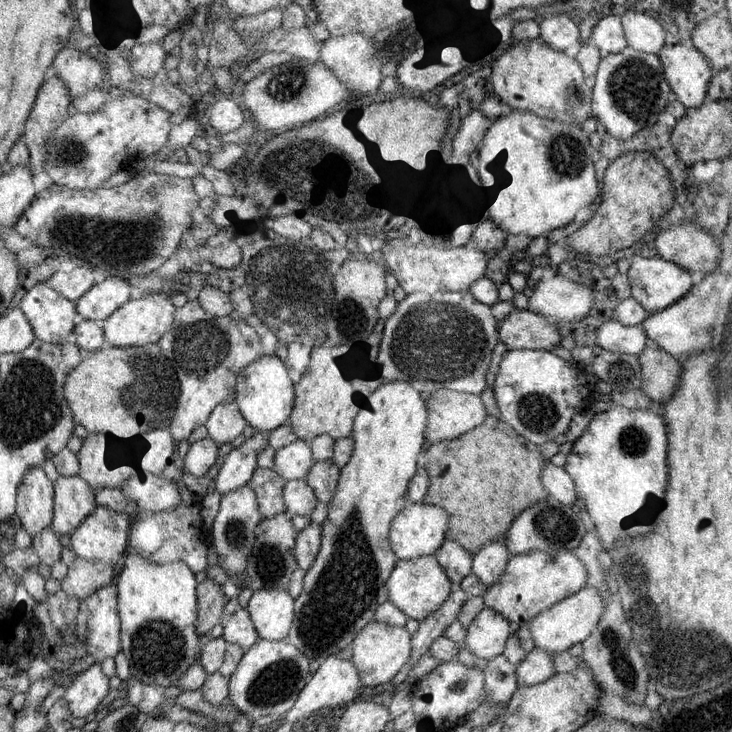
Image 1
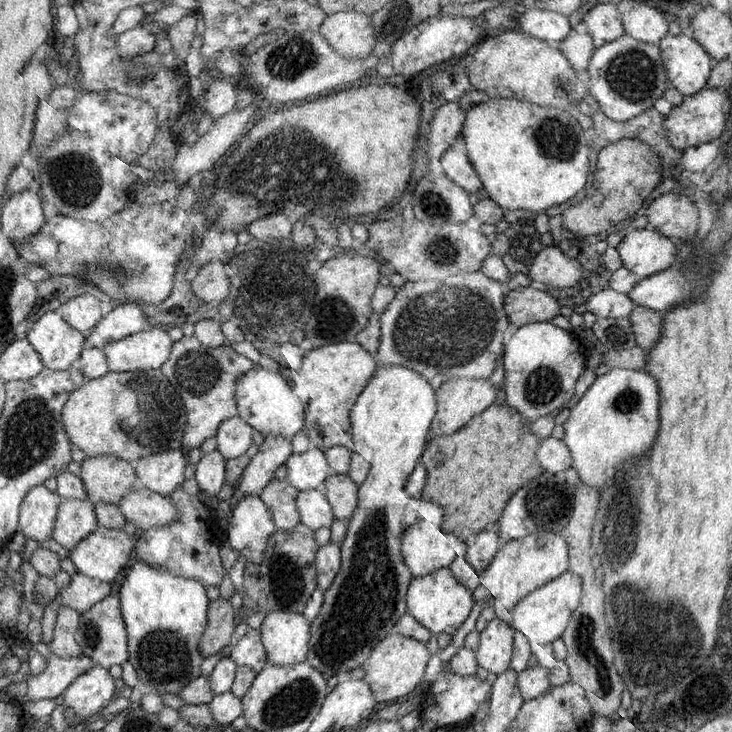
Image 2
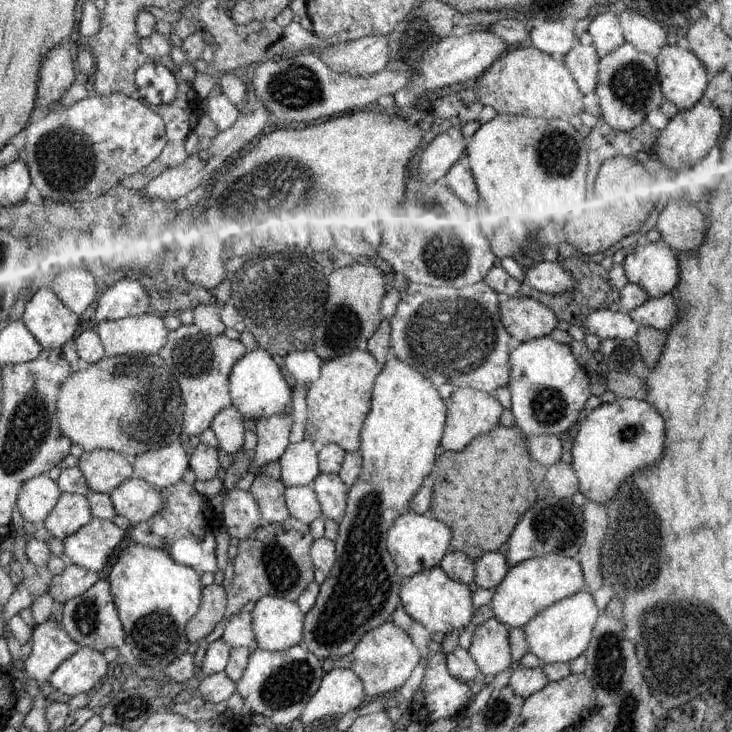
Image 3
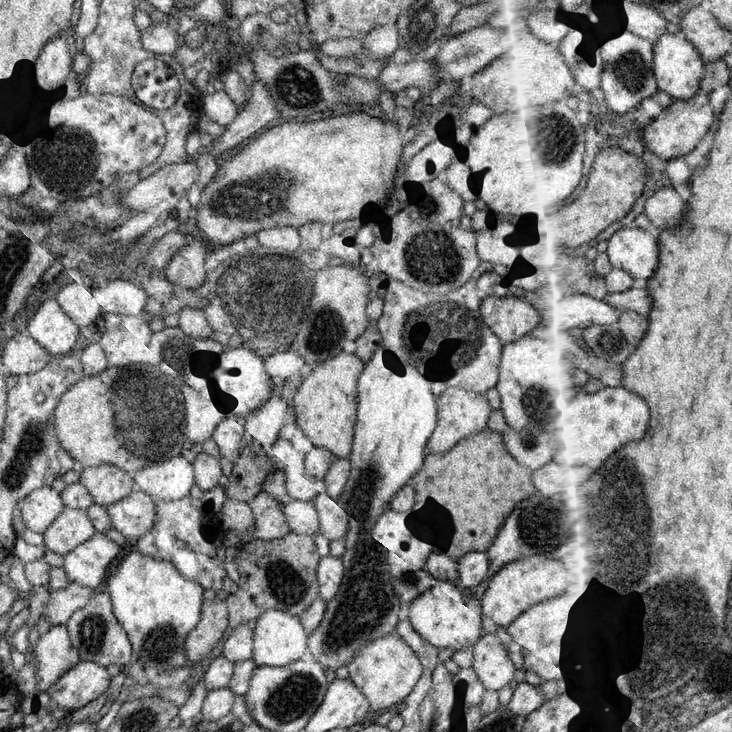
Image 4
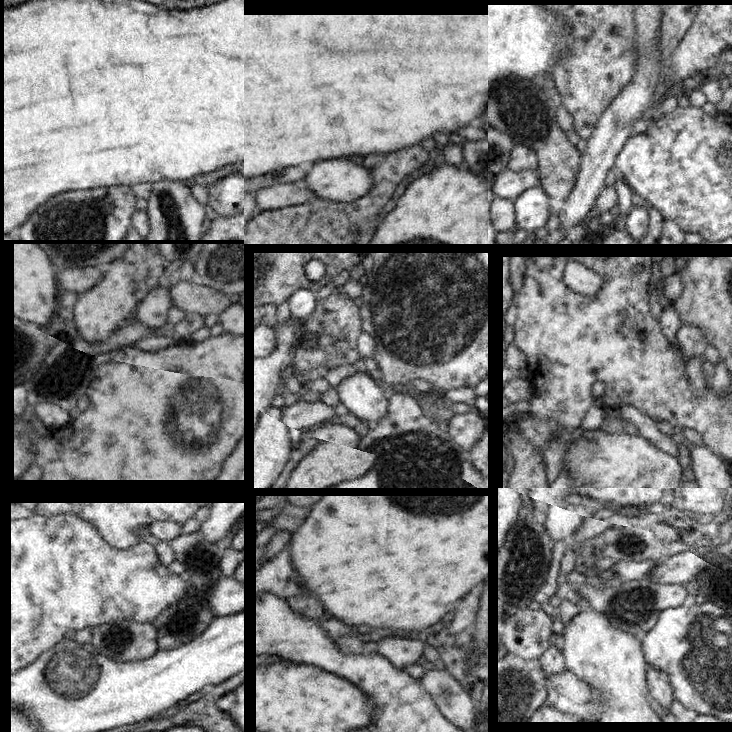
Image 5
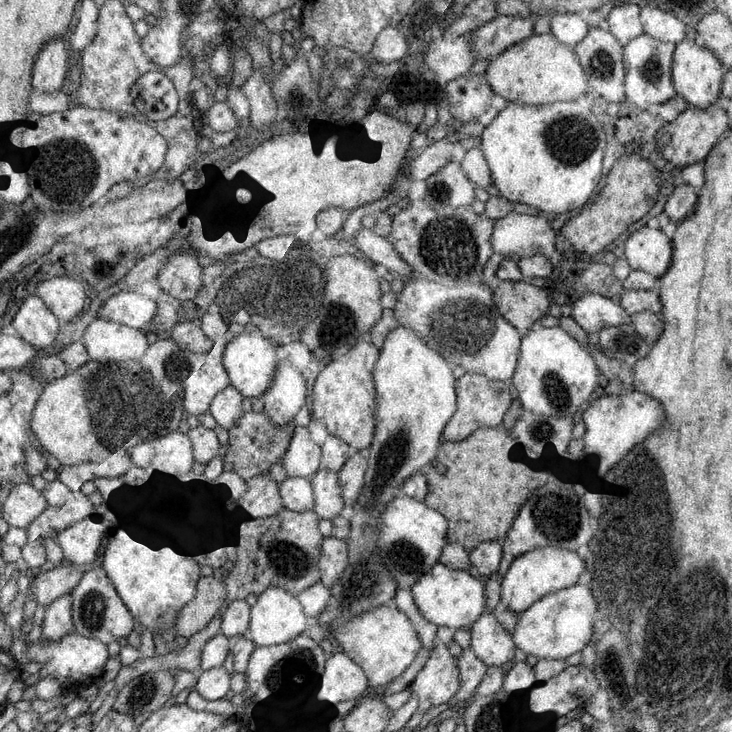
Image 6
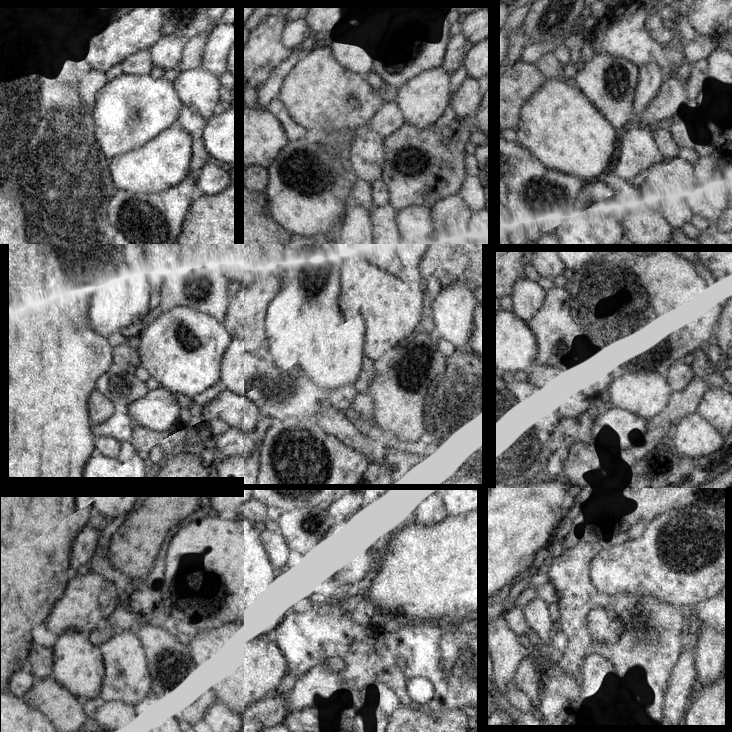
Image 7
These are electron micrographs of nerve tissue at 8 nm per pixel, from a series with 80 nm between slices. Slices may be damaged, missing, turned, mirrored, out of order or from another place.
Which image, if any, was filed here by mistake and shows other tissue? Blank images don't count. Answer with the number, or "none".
5

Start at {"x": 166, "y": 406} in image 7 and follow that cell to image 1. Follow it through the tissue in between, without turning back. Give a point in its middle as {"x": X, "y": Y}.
{"x": 630, "y": 340}

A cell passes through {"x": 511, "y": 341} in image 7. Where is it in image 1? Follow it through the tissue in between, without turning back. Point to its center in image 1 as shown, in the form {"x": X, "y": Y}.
{"x": 264, "y": 394}

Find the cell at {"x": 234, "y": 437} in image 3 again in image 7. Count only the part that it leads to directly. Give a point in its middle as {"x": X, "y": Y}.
{"x": 526, "y": 294}

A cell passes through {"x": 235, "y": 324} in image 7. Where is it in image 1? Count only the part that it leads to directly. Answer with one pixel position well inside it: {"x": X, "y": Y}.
{"x": 454, "y": 413}

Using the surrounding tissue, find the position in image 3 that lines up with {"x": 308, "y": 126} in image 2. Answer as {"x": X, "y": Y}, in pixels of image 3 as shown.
{"x": 307, "y": 149}

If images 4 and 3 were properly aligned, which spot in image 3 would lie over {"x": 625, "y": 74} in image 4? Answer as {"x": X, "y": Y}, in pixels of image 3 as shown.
{"x": 628, "y": 88}

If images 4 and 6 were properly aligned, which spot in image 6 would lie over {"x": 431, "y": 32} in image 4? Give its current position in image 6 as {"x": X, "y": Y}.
{"x": 446, "y": 21}

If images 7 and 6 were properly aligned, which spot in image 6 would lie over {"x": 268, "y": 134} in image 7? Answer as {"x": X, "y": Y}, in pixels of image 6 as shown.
{"x": 434, "y": 601}

